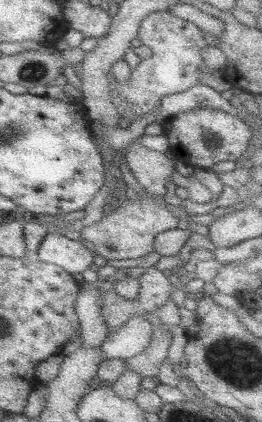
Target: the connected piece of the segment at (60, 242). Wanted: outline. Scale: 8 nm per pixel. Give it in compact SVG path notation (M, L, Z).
M47 232L39 243L34 258L60 266L71 275L87 270L93 256L93 251L82 240L71 240L59 233Z

